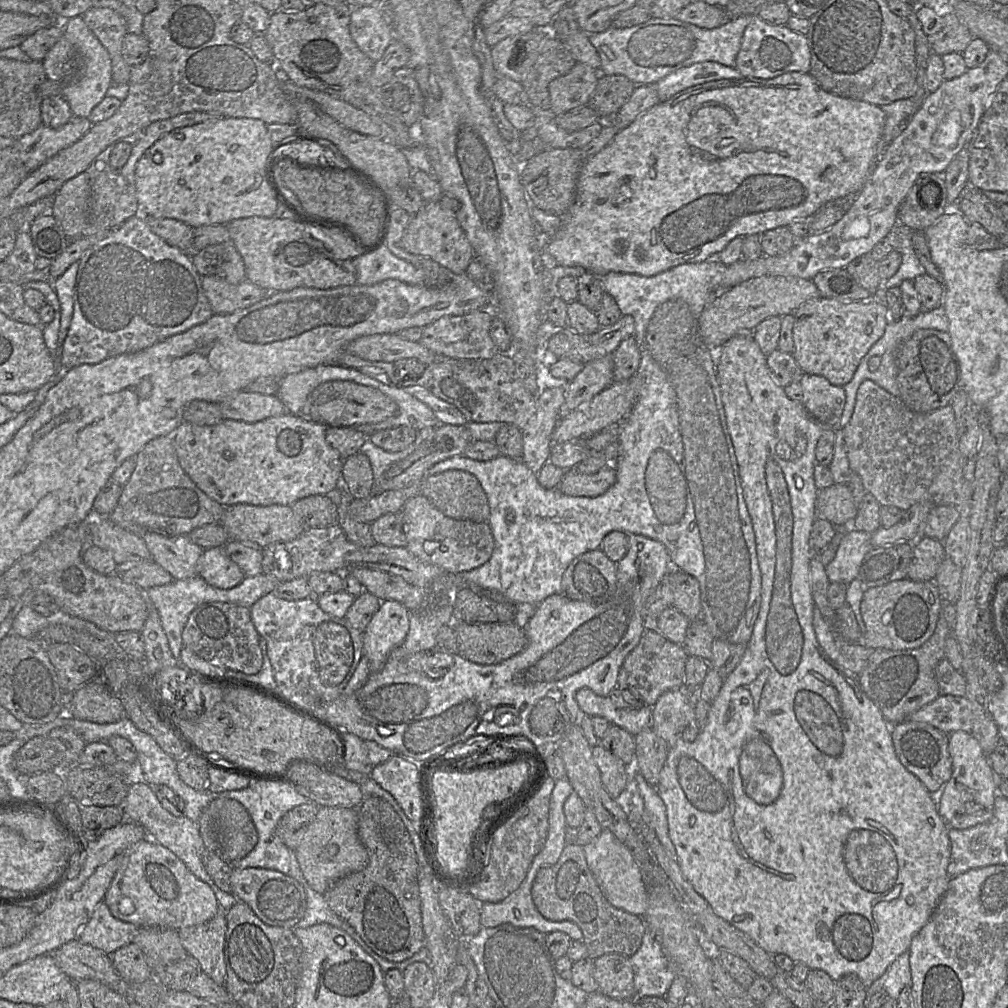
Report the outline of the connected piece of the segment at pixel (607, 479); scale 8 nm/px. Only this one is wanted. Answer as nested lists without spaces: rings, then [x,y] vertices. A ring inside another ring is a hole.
[[[614,465],[594,474],[583,474],[575,469],[565,470],[557,489],[568,496],[597,496],[613,486],[617,479]]]

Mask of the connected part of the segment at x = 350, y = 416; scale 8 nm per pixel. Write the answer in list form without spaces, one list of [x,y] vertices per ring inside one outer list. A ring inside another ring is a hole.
[[[329,381],[318,385],[308,397],[310,420],[328,427],[375,424],[398,415],[398,405],[376,388],[351,381]]]

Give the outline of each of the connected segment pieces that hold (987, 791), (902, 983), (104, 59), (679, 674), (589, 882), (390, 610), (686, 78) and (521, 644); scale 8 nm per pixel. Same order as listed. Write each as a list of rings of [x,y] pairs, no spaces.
[[[965,731],[949,734],[948,749],[952,758],[952,774],[936,797],[939,815],[950,829],[963,830],[988,822],[993,817],[1000,779],[991,768],[987,754],[971,733]]]
[[[909,950],[900,954],[886,971],[867,987],[864,1007],[866,1007],[870,997],[878,990],[885,990],[890,998],[898,1000],[901,991],[906,986],[911,986],[909,956]]]
[[[75,16],[63,22],[64,37],[73,45],[80,58],[78,78],[68,84],[46,79],[41,85],[42,97],[63,96],[69,103],[74,116],[89,118],[93,108],[107,95],[112,82],[112,63],[109,52],[87,27],[82,16]]]
[[[647,622],[647,628],[637,646],[625,658],[618,674],[617,688],[637,692],[650,706],[665,692],[684,687],[685,666],[689,657],[684,645],[676,644],[667,639],[656,627],[655,622]]]
[[[579,844],[565,845],[554,865],[539,869],[531,894],[543,917],[551,921],[572,921],[580,927],[583,932],[582,941],[587,947],[587,957],[593,960],[607,953],[630,957],[641,945],[646,931],[644,919],[608,902],[587,865],[583,846]]]
[[[384,600],[379,610],[374,614],[363,633],[363,655],[368,659],[371,673],[380,671],[385,665],[390,653],[399,647],[409,631],[410,611],[394,600]]]
[[[699,62],[680,68],[655,84],[648,85],[654,85],[660,102],[664,102],[677,93],[696,85],[716,80],[742,78],[735,68],[716,62]]]
[[[453,622],[458,653],[476,664],[500,663],[521,652],[528,644],[527,635],[516,623]]]

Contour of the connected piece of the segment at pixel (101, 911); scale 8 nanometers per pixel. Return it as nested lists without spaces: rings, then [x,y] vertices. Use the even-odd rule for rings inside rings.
[[[102,901],[78,932],[77,939],[110,956],[117,949],[131,943],[137,930],[135,925],[114,918]]]

